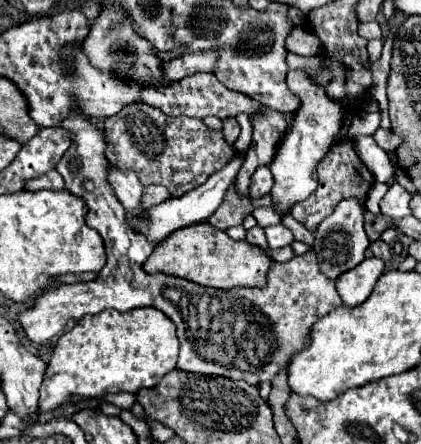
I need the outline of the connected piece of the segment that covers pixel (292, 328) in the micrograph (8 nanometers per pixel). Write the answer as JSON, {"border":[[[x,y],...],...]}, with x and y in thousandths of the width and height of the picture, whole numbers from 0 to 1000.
{"border":[[[166,248],[147,288],[171,302],[171,320],[133,383],[147,392],[157,428],[204,450],[204,505],[242,532],[257,590],[228,631],[128,644],[90,667],[71,698],[43,707],[48,730],[76,770],[114,770],[152,743],[162,721],[190,721],[204,707],[238,707],[247,694],[304,703],[318,694],[366,689],[418,730],[428,766],[423,833],[532,847],[546,856],[570,851],[613,869],[627,856],[651,856],[670,829],[684,829],[689,806],[736,775],[732,748],[741,734],[765,712],[812,689],[812,671],[803,667],[793,635],[755,608],[746,568],[698,577],[675,595],[651,595],[637,613],[632,649],[556,649],[532,658],[399,617],[347,617],[337,604],[347,590],[347,563],[366,563],[366,550],[356,550],[356,541],[304,500],[299,468],[257,414],[261,365],[252,356],[257,324],[247,293],[238,293],[214,261],[190,248]]]}

